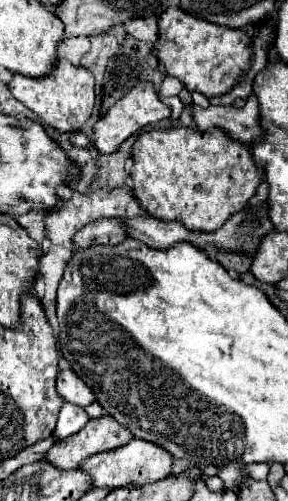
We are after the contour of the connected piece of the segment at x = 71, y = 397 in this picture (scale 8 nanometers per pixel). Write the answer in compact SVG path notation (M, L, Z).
M62 370L56 378L56 390L60 392L60 396L76 406L86 408L88 404L92 404L96 400L94 390L82 382L82 378L74 372L74 370Z

